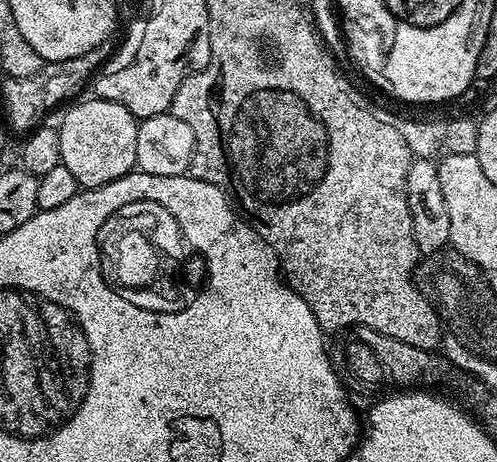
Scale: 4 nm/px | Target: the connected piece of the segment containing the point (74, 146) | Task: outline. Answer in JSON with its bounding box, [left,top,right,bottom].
[57,96,138,187]

